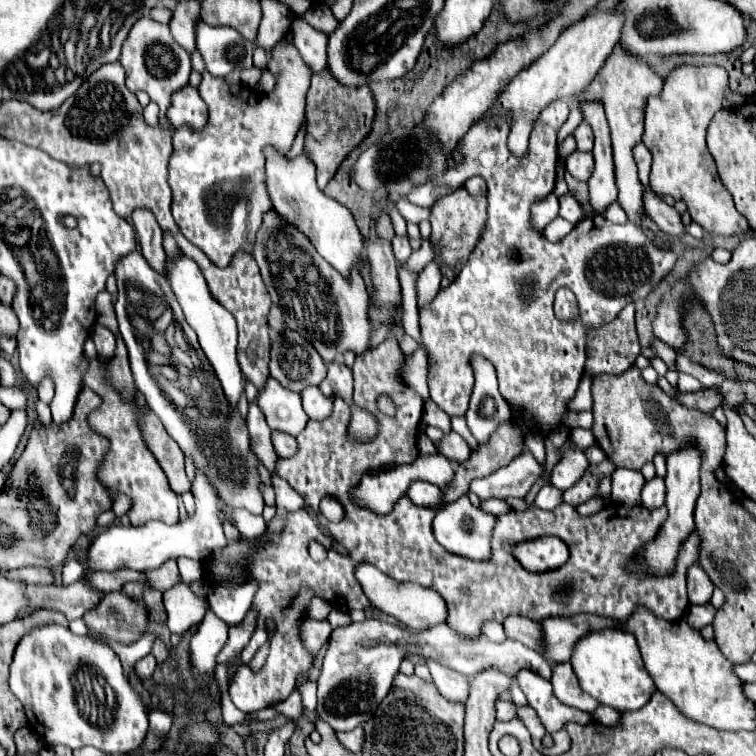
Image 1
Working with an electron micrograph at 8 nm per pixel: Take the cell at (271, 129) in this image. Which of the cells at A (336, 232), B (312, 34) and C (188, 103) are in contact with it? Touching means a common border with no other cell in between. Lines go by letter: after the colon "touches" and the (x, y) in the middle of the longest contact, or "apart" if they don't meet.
A: touches (264, 170)
B: touches (302, 59)
C: touches (207, 116)

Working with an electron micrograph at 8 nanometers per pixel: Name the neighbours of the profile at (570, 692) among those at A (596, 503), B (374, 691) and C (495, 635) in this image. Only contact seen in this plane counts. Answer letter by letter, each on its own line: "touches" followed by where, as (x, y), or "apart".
A: apart
B: touches (551, 673)
C: apart

